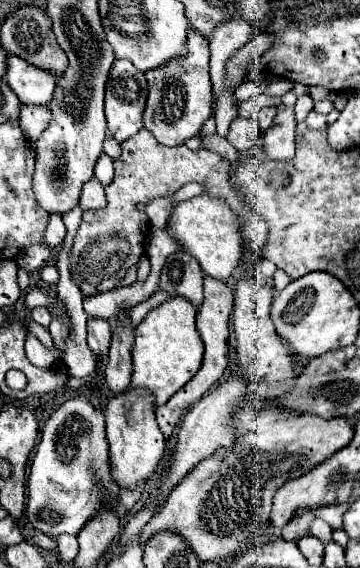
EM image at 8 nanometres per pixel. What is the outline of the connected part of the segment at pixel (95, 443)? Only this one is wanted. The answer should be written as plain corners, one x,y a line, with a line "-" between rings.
84,389
76,391
78,395
66,401
44,425
42,439
36,447
36,455
32,459
30,477
28,477
28,499
26,511
30,525
36,531
42,531
50,537
58,537
62,533
76,535
80,527
88,521
88,515
96,511
96,503
100,503
100,495
96,491
96,483
92,483
90,475
100,475
108,499
116,503
116,513
120,517
126,511
118,505
118,487
110,477
108,463
108,443
104,435
104,415
92,407

